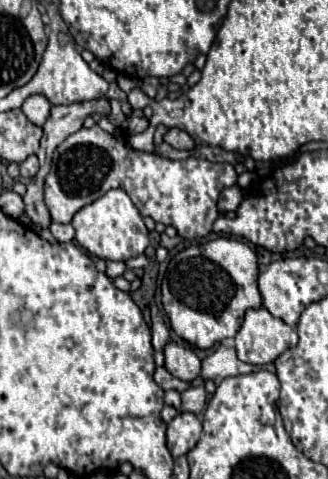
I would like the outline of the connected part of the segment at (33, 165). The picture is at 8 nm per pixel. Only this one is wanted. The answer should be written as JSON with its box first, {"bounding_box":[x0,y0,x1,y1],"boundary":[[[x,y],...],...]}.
{"bounding_box":[20,156,38,178],"boundary":[[[30,156],[20,164],[22,178],[32,178],[36,172],[38,172],[38,158],[36,156]]]}

